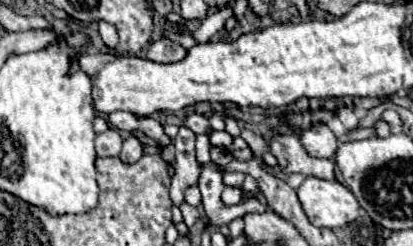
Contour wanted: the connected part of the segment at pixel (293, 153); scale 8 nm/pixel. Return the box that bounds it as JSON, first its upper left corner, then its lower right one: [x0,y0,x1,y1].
[270,134,334,180]

